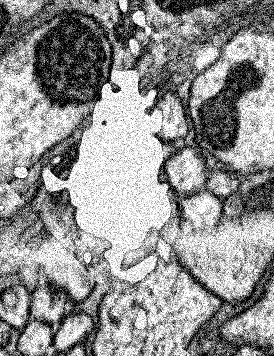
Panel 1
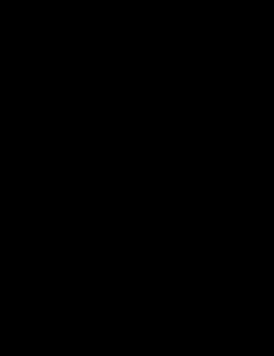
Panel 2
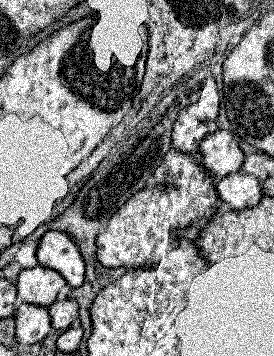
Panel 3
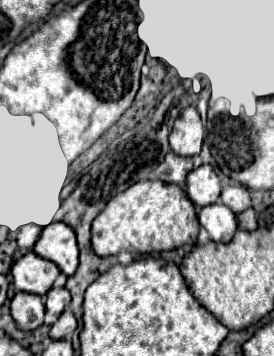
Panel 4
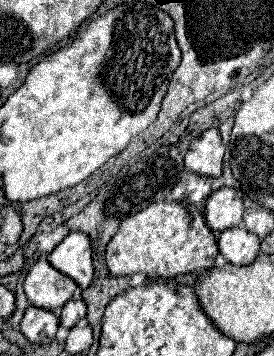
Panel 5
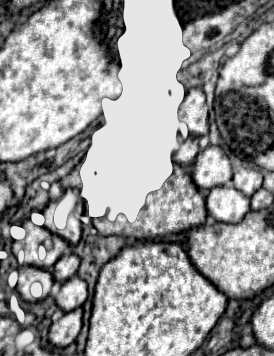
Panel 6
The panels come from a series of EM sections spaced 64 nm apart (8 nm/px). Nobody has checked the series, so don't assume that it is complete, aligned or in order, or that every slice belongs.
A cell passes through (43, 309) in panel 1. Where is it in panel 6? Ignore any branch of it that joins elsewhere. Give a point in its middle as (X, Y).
(33, 246)

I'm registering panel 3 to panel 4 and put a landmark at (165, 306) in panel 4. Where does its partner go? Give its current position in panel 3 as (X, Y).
(179, 283)

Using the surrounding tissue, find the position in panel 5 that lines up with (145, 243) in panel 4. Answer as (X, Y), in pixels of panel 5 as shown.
(158, 267)

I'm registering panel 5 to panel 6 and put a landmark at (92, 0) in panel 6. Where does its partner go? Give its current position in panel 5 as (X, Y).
(111, 38)

